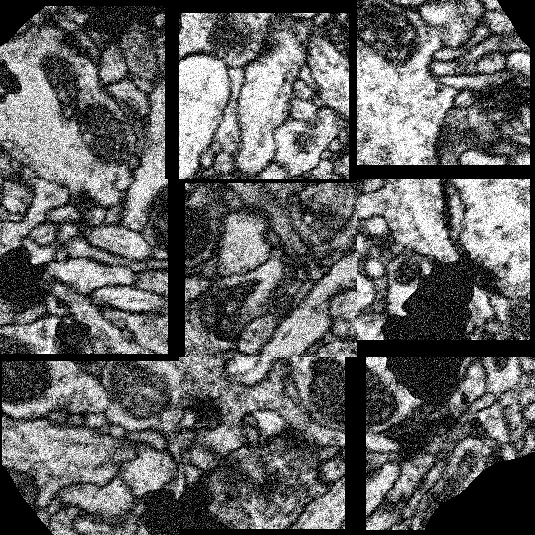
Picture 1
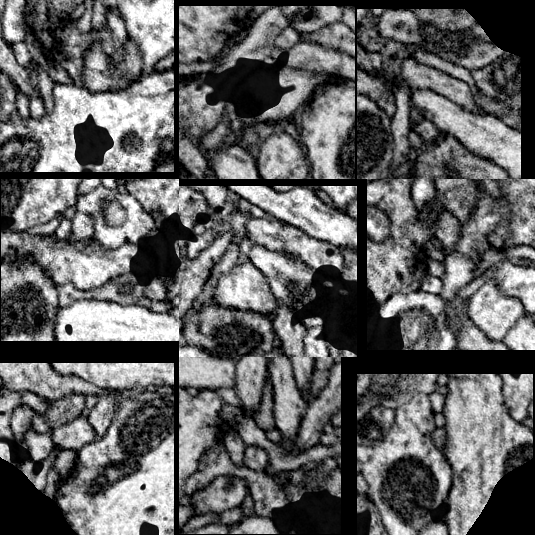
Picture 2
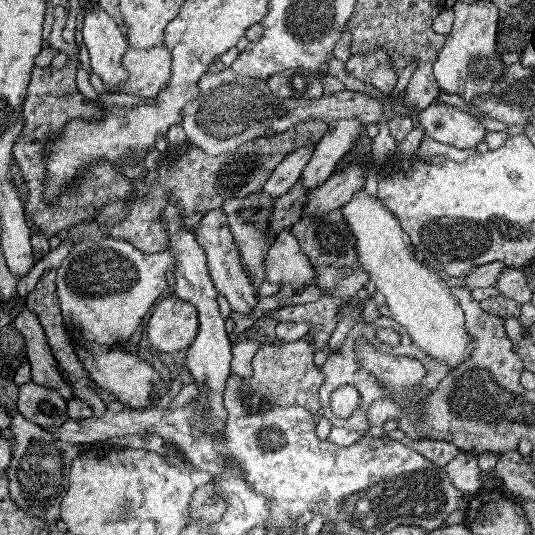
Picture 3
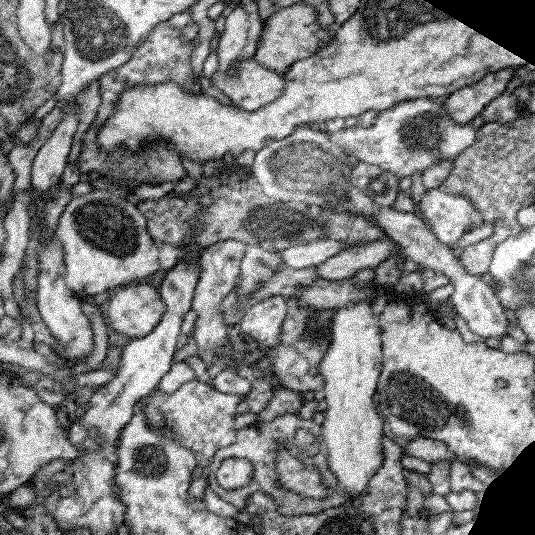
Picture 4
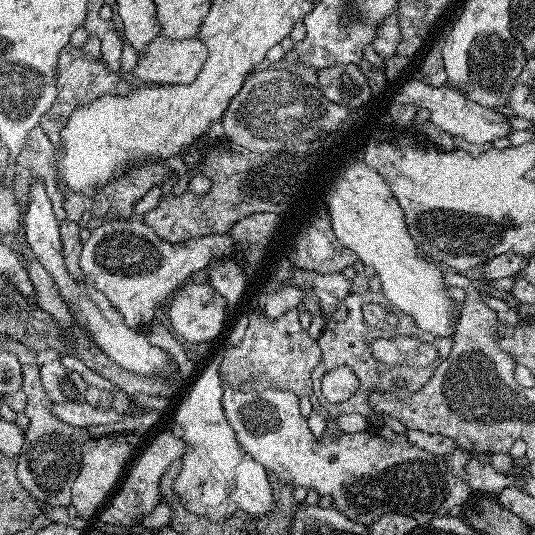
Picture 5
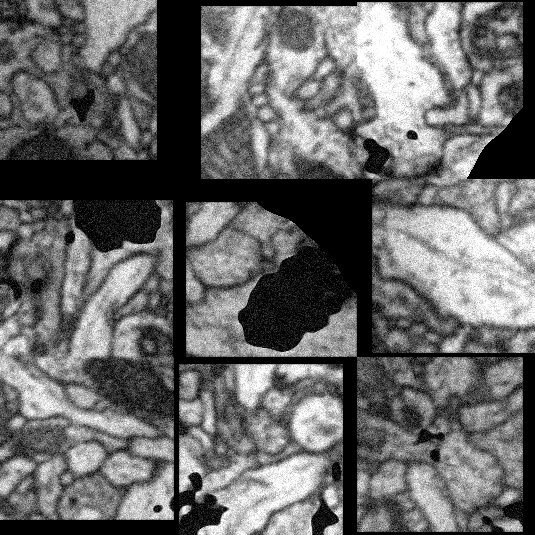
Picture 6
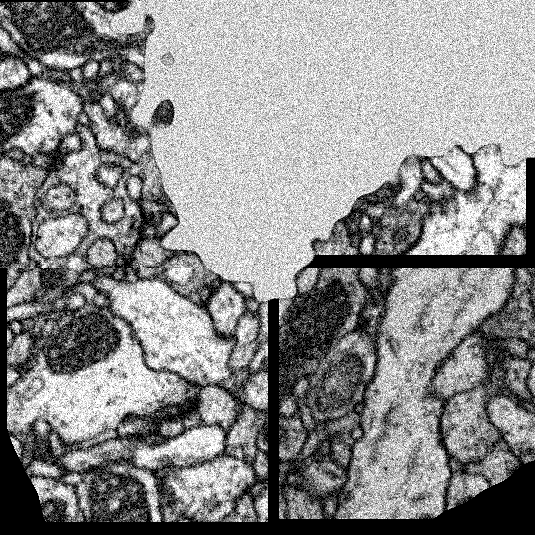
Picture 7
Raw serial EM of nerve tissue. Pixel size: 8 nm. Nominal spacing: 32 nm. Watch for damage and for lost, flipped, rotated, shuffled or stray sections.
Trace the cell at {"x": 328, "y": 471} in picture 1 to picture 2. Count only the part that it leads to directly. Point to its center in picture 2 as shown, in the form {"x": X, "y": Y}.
{"x": 424, "y": 129}

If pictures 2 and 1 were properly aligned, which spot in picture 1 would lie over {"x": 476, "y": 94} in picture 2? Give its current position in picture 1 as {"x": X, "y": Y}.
{"x": 385, "y": 521}

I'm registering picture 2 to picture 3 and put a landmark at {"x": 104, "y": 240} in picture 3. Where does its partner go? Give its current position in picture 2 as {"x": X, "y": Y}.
{"x": 378, "y": 175}

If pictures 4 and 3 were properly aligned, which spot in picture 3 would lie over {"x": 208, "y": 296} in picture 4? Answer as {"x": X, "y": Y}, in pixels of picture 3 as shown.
{"x": 224, "y": 271}

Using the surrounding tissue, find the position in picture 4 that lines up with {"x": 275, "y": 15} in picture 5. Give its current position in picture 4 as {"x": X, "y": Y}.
{"x": 356, "y": 95}

